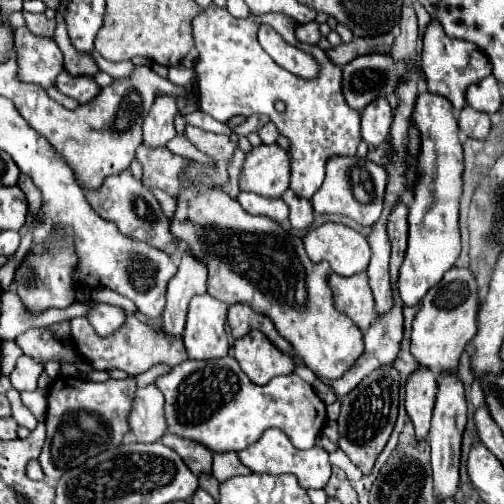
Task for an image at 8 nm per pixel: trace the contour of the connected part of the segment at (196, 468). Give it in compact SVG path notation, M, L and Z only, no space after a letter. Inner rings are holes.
M167 433L163 439L161 439L167 447L171 447L173 451L177 451L181 455L181 459L185 461L185 465L195 473L203 473L203 471L211 471L211 461L213 461L213 453L209 449L205 449L205 445L197 445L195 441L189 441L189 439L183 439L183 437L177 437L177 435L171 435Z

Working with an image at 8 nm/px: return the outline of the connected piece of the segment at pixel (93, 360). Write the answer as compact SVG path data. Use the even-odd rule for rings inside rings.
M95 289L95 291L91 291L91 297L111 301L113 305L125 309L125 325L121 329L117 329L117 333L111 333L109 337L99 337L85 317L71 319L71 341L73 341L75 349L89 361L89 365L93 369L101 369L101 371L123 369L125 373L135 377L135 375L147 371L149 367L153 367L155 363L165 363L165 365L175 367L175 365L179 365L187 359L183 341L175 339L175 337L165 337L163 331L155 331L155 329L143 325L135 317L133 301L129 301L127 297L121 297L121 295L117 295L115 291L109 291L109 289Z

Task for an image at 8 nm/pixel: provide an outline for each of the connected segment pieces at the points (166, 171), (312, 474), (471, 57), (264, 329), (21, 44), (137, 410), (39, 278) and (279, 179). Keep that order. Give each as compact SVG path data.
M143 142L137 147L137 161L142 164L143 171L145 171L145 175L143 175L143 183L147 185L147 187L159 187L159 189L163 189L165 193L169 193L171 197L177 197L177 193L179 193L179 189L181 189L181 181L177 179L177 173L181 171L181 167L183 167L183 163L185 163L185 159L181 157L181 155L173 155L169 150L166 150L166 147L150 149Z
M267 429L259 441L249 445L249 449L243 449L239 453L239 459L245 467L249 467L255 473L271 473L271 475L281 475L281 473L293 473L301 487L305 489L323 489L331 477L331 465L329 465L329 455L323 447L315 445L313 449L301 451L293 447L289 437L281 433L279 429Z
M431 21L427 25L425 37L423 37L423 55L421 55L421 71L427 77L427 87L431 93L441 95L451 101L451 105L459 111L465 105L465 91L469 85L481 81L483 77L491 75L491 65L485 53L477 49L477 45L465 41L465 39L455 39L443 33L439 21Z
M237 303L237 305L231 305L229 307L229 327L231 327L231 333L235 339L243 337L245 333L249 333L251 329L259 329L261 333L265 333L273 345L277 345L283 353L295 357L295 353L291 351L291 345L277 333L273 321L269 321L269 317L261 315L261 313L255 313L249 305L243 305L243 303Z
M27 27L15 29L19 79L49 89L63 69L63 53L55 41L29 33Z
M155 383L135 391L129 413L129 431L135 435L137 443L155 443L167 433L163 403L163 393Z
M57 235L51 241L51 245L47 247L45 255L29 253L25 263L17 269L17 273L15 273L17 295L21 297L21 301L31 311L41 311L41 309L49 309L49 307L57 307L57 309L69 307L75 301L75 289L71 285L71 277L73 277L75 265L77 265L77 257L73 253L71 241Z
M259 145L245 155L239 189L281 197L289 189L289 157L279 145Z

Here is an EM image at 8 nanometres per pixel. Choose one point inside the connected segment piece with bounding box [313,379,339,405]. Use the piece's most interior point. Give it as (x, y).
(327, 394)

